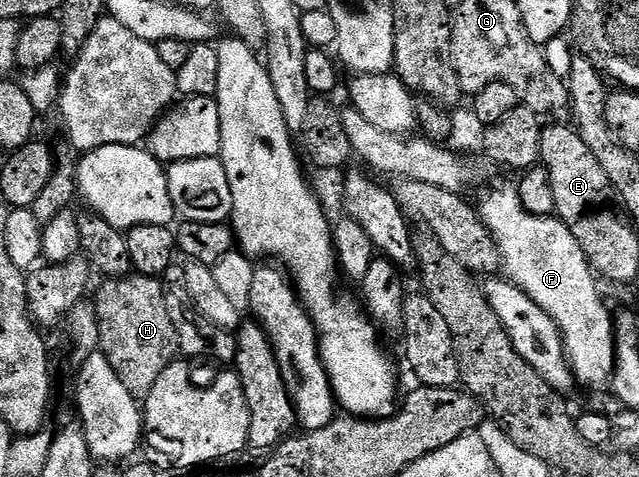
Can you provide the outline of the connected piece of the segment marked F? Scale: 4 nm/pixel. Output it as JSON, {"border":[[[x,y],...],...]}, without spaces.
{"border":[[[514,184],[502,186],[491,198],[484,199],[482,206],[480,205],[480,213],[486,227],[490,229],[490,235],[498,245],[499,252],[502,253],[505,277],[522,289],[533,302],[540,304],[552,316],[552,320],[558,322],[558,327],[562,330],[562,339],[566,344],[566,356],[575,379],[586,386],[602,386],[605,382],[607,385],[615,374],[614,318],[612,310],[610,314],[601,292],[598,291],[599,279],[589,260],[584,256],[580,244],[576,244],[576,236],[572,236],[570,229],[557,216],[549,218],[532,216],[532,212],[524,208],[517,185]]]}

